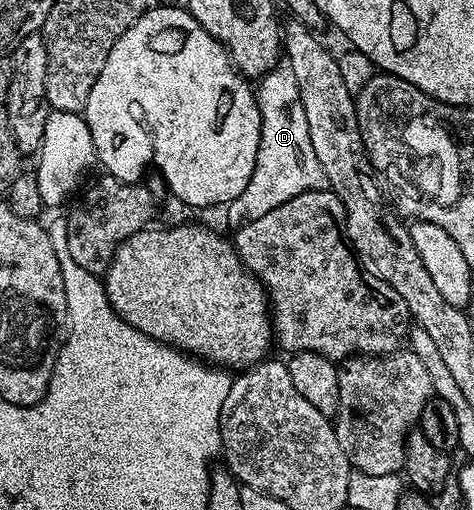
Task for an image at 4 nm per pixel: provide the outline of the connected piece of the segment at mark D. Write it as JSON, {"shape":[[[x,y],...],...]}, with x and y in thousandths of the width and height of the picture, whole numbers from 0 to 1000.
{"shape":[[[591,125],[563,139],[544,155],[542,190],[551,220],[542,322],[525,361],[517,361],[517,376],[475,406],[487,447],[544,431],[559,416],[576,416],[576,408],[601,400],[601,392],[618,392],[618,384],[635,376],[692,371],[686,329],[677,329],[677,314],[669,314],[669,298],[660,298],[660,275],[652,275],[652,243],[643,235],[643,212],[635,212],[635,180],[618,133]]]}

